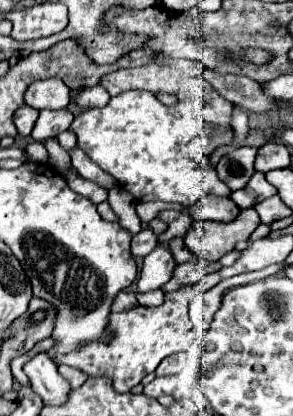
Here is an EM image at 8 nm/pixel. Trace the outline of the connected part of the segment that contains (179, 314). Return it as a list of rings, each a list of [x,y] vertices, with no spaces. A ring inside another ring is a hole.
[[[188,285],[174,293],[166,293],[164,303],[160,307],[138,305],[122,313],[112,313],[108,333],[114,333],[114,339],[110,343],[84,345],[80,351],[74,351],[66,357],[58,357],[58,363],[78,367],[84,373],[90,373],[90,377],[110,377],[114,381],[114,389],[126,393],[134,385],[138,385],[148,373],[154,373],[162,359],[178,351],[186,351],[192,345],[200,345],[204,341],[204,325],[196,325],[190,319],[190,301],[198,295],[200,291],[194,285]]]

